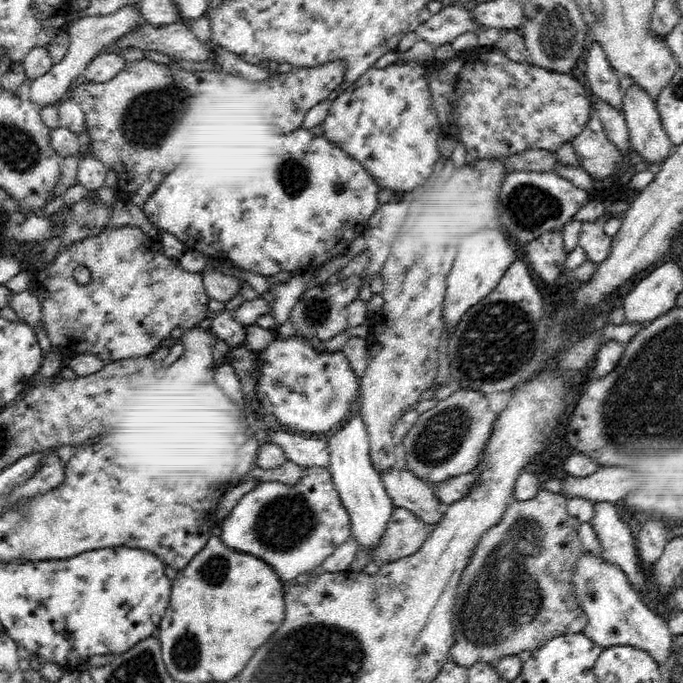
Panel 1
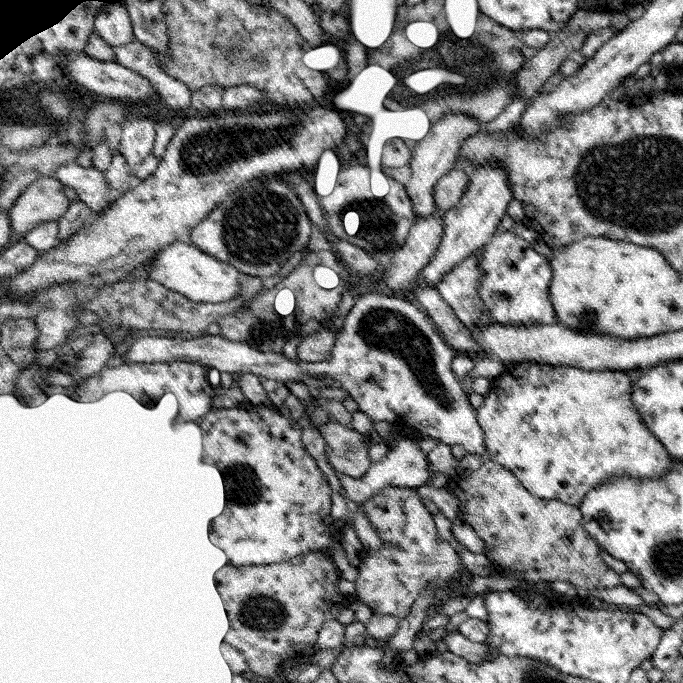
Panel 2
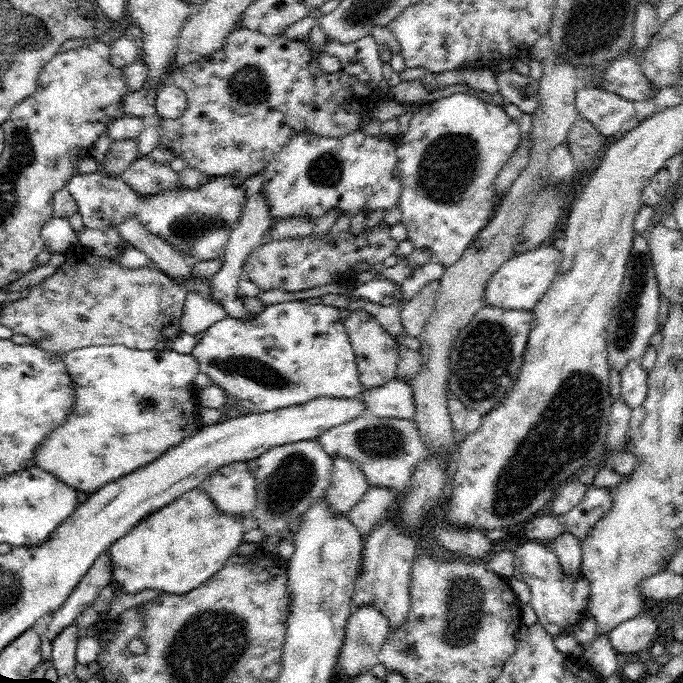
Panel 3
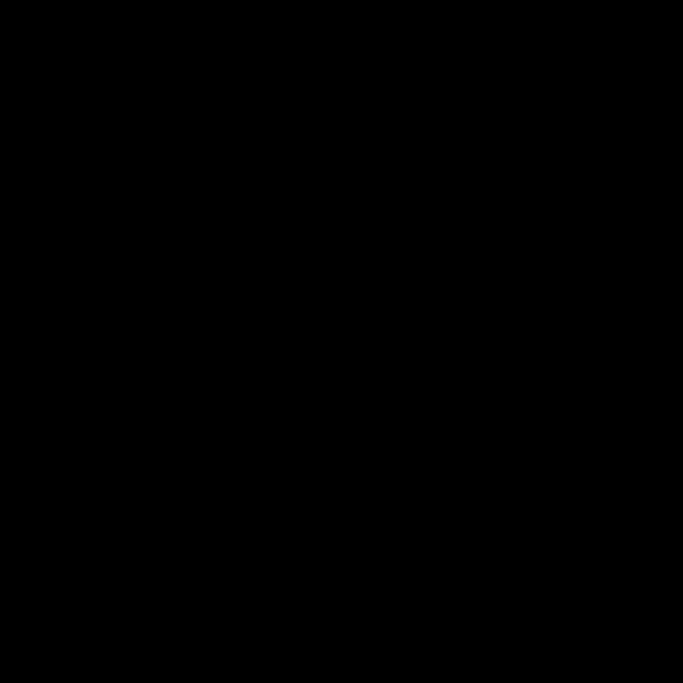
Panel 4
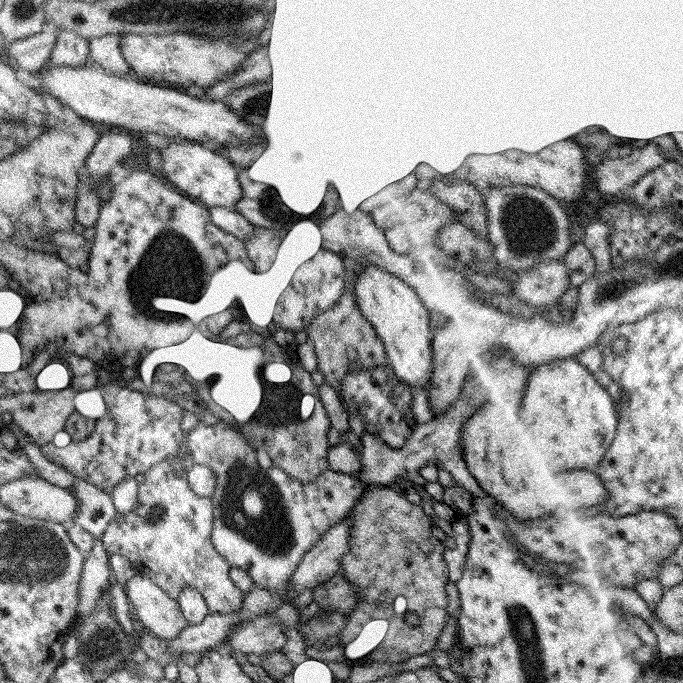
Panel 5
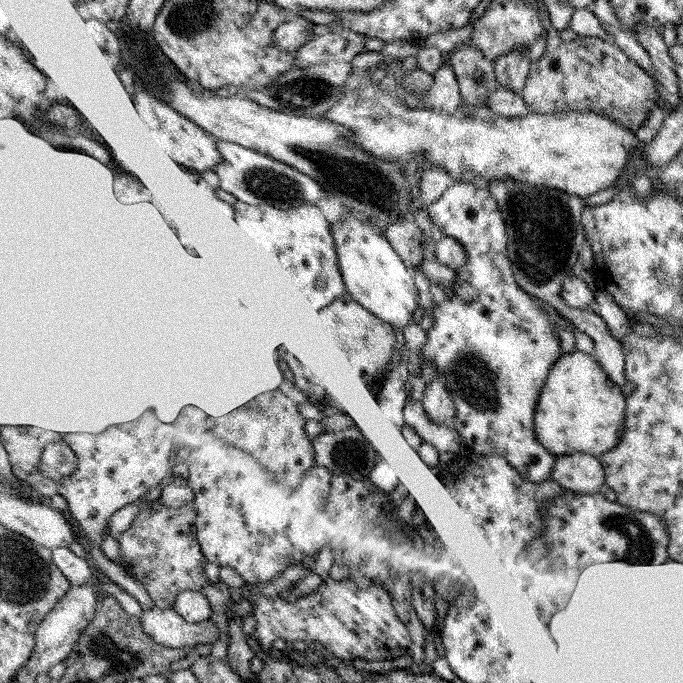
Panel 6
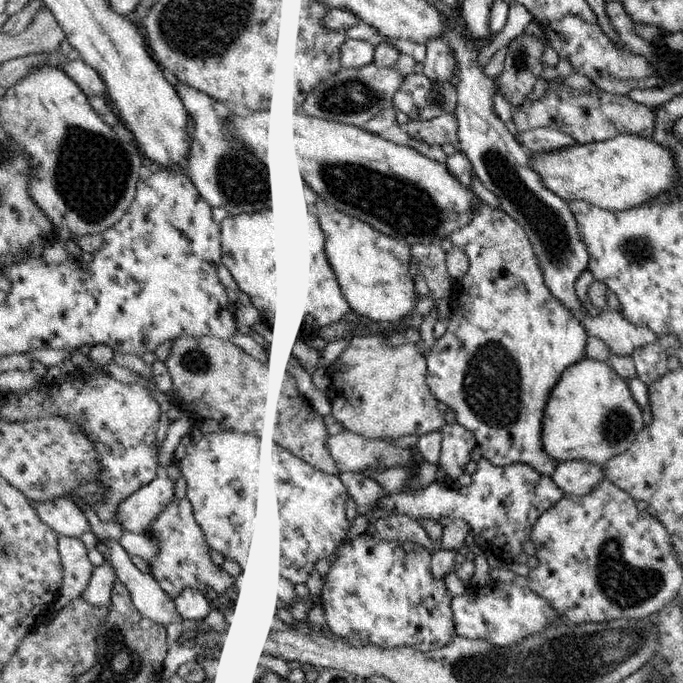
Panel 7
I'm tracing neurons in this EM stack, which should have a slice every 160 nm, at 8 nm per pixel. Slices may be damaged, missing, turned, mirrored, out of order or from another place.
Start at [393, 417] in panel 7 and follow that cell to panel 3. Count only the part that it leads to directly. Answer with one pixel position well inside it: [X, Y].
[376, 353]

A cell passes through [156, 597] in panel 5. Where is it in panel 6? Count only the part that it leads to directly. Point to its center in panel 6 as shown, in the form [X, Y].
[164, 626]

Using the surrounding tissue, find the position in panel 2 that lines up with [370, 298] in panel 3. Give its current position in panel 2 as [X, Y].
[293, 360]

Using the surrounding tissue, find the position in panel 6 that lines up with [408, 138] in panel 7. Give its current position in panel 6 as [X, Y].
[402, 123]

